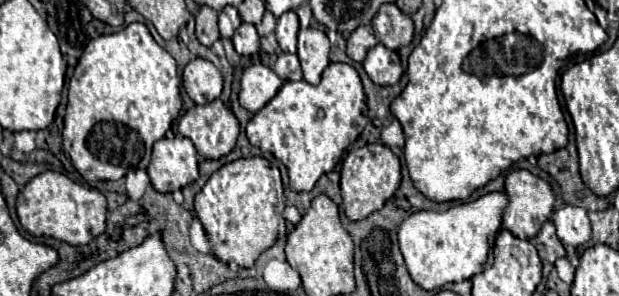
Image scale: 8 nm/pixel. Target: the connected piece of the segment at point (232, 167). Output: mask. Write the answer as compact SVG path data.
M240 158L224 164L196 194L194 206L210 238L212 254L222 262L234 260L238 266L250 268L256 258L276 242L276 238L286 234L281 174L266 158Z

